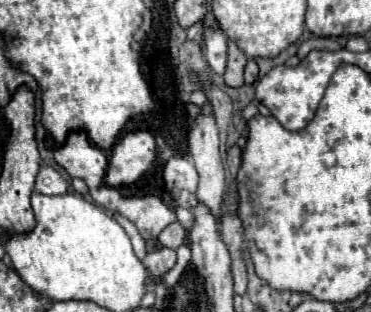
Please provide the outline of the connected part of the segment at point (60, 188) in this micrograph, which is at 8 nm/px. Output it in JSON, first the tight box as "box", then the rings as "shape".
{"box":[35,166,69,196],"shape":[[[41,166],[39,174],[37,174],[37,182],[35,182],[35,192],[55,196],[55,194],[65,194],[67,188],[69,188],[69,184],[61,178],[61,174],[55,168]]]}

